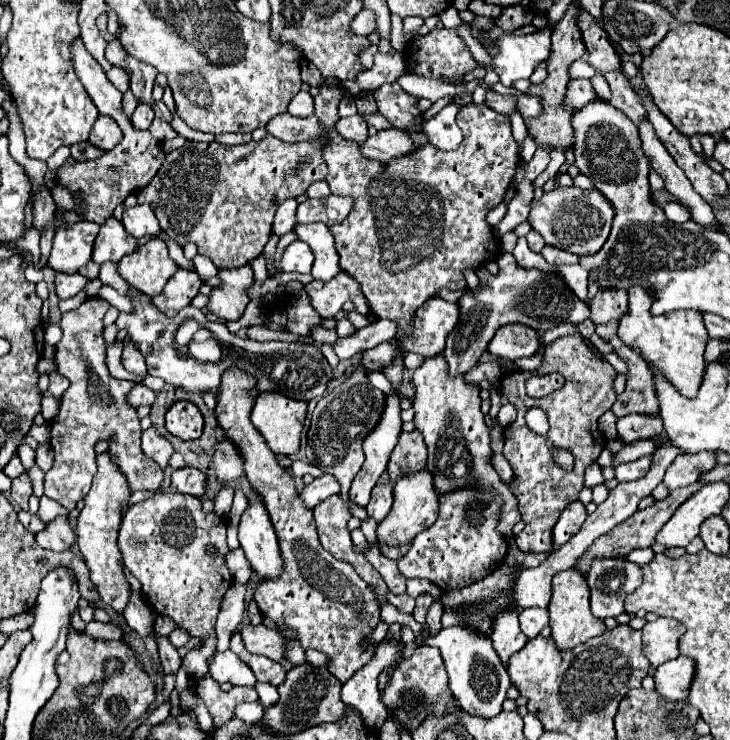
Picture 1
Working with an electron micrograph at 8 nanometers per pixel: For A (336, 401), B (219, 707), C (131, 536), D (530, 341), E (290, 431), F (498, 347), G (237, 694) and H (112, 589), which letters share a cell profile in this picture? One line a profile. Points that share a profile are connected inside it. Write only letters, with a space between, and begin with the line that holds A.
A
B G
C
D F
E
H

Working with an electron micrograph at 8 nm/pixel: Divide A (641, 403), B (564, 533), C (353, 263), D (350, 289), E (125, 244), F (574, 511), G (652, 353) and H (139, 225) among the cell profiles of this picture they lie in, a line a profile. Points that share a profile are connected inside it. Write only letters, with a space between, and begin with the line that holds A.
A
B F
C
D
E
G
H

